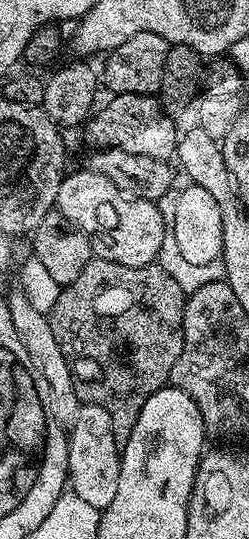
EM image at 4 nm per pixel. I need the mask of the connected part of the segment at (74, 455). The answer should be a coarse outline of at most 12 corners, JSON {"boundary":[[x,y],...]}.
{"boundary":[[81,404],[67,434],[67,484],[103,511],[118,491],[110,411]]}

